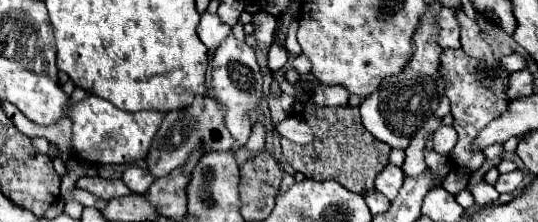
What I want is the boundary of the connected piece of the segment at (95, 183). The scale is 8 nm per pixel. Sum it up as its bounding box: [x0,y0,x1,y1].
[77,177,133,201]

